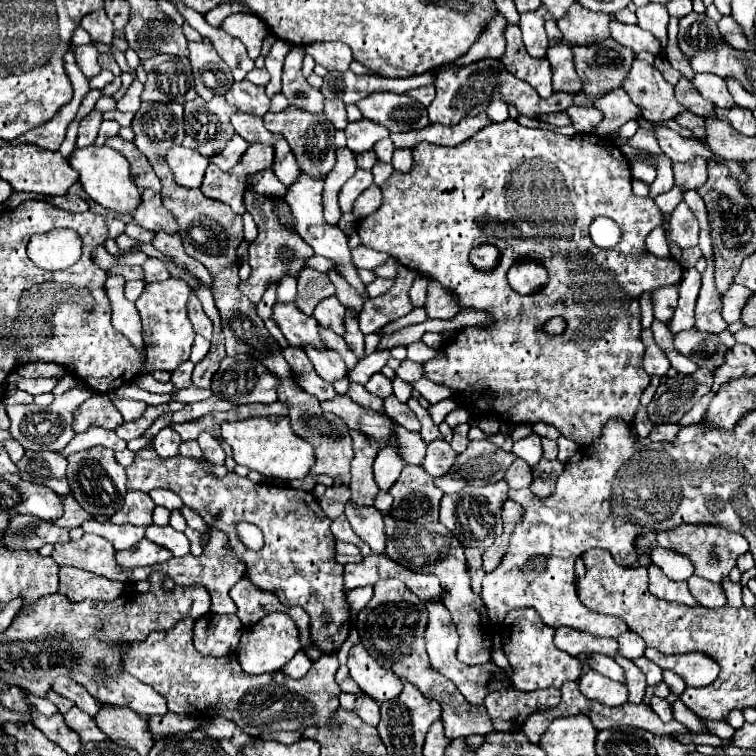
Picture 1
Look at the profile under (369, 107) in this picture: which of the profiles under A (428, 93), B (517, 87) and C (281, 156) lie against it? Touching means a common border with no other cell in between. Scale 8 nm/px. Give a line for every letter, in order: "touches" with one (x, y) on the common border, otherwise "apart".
A: touches (416, 99)
B: touches (428, 115)
C: apart

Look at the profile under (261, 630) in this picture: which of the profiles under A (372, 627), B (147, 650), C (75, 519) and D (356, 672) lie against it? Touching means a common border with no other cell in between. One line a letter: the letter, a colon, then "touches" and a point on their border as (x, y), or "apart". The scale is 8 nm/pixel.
A: apart
B: touches (250, 673)
C: apart
D: apart

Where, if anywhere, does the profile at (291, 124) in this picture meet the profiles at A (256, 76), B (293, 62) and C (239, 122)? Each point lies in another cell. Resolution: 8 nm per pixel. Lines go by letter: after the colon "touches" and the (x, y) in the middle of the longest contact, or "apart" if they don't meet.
A: apart
B: touches (305, 109)
C: touches (270, 129)

